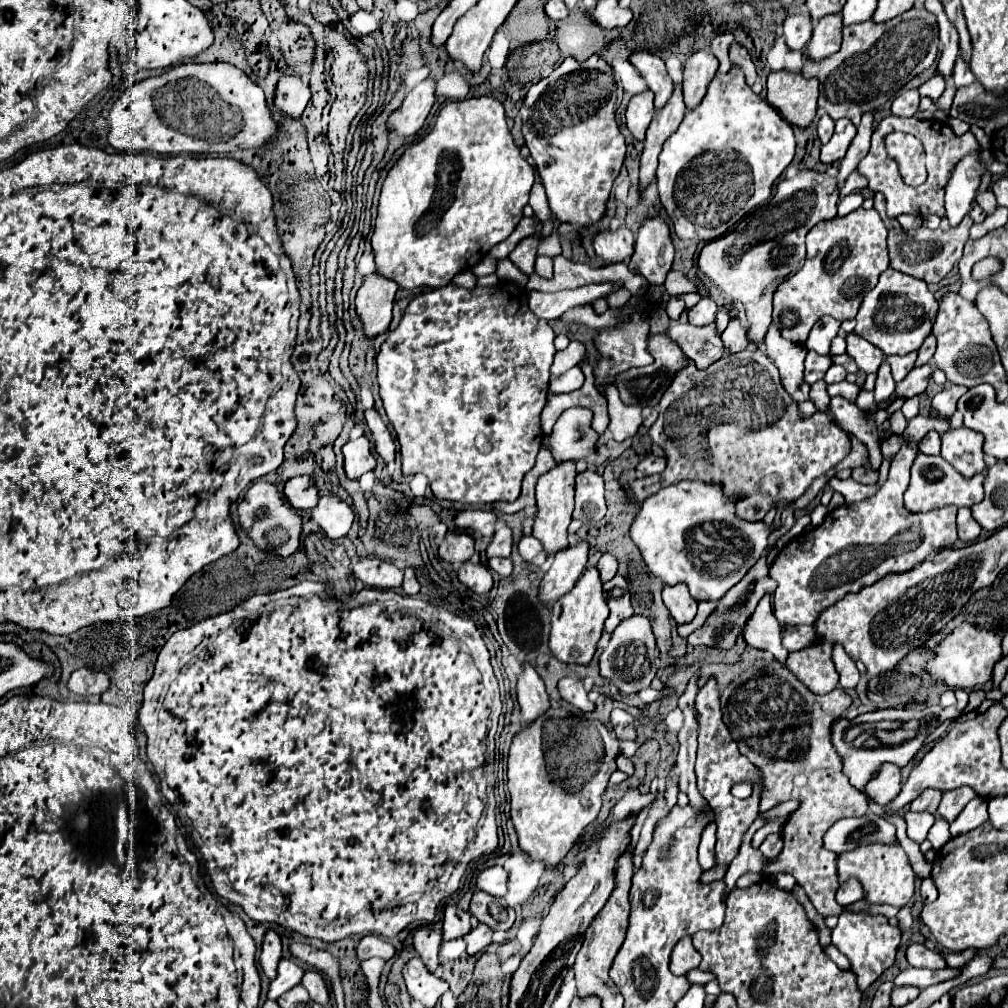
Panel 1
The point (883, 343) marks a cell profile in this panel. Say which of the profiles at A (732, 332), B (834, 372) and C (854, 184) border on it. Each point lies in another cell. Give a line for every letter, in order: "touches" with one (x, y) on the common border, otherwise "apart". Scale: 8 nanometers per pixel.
A: apart
B: apart
C: apart

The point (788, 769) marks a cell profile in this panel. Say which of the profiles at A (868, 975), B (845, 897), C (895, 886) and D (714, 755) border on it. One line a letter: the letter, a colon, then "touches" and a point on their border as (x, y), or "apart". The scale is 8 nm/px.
A: touches (865, 913)
B: touches (847, 904)
C: touches (881, 904)
D: touches (740, 752)

